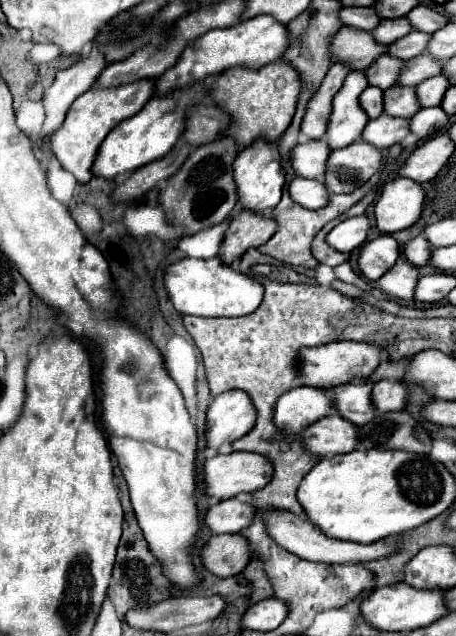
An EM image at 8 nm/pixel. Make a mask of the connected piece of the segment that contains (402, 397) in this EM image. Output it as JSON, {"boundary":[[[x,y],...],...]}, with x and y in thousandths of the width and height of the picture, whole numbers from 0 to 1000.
{"boundary":[[[829,599],[816,605],[816,634],[833,649],[886,643],[890,624],[895,624],[895,612],[886,602]]]}

